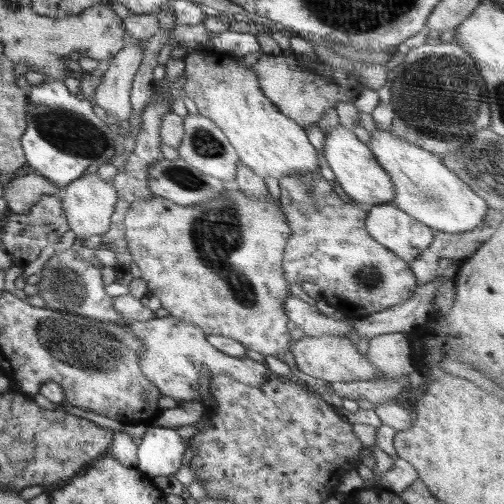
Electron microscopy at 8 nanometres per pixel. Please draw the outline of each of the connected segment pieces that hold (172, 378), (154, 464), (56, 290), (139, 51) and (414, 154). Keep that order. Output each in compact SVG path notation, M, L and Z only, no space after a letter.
M173 316L132 321L127 323L127 327L141 340L143 348L140 352L139 365L145 378L150 380L161 394L174 398L179 404L184 401L202 402L202 397L198 393L198 380L202 376L198 371L200 366L206 366L211 378L227 374L248 386L263 385L272 376L264 363L258 363L247 356L228 356L220 352L209 344L206 340L207 334L204 334L203 330L195 324L188 324Z
M149 425L140 445L137 446L137 468L150 479L156 476L175 475L183 466L186 441L175 429Z
M71 247L53 255L46 261L40 274L42 279L37 285L40 287L39 296L46 302L44 307L112 324L125 323L123 316L113 306L114 298L110 297L104 289L100 268L81 259L79 250Z
M139 44L122 47L107 61L102 82L94 90L96 104L121 121L127 121L132 114L130 94L143 56L144 49Z
M377 128L371 138L369 149L392 179L395 192L392 202L400 210L434 231L446 233L468 232L483 221L489 211L486 201L468 188L438 156L387 130Z

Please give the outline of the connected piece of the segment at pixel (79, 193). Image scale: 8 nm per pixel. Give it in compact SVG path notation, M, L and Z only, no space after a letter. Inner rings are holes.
M96 173L69 182L62 188L60 199L70 230L77 238L84 241L92 235L104 235L110 229L111 214L114 212L118 197L112 183L102 181Z

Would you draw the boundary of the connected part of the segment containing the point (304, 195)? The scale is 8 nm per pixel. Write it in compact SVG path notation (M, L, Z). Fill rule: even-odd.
M320 172L282 177L279 180L279 186L281 188L280 208L286 215L291 234L288 237L282 261L288 283L302 284L312 281L320 284L321 298L338 309L342 316L348 315L354 319L370 317L374 313L402 304L415 293L416 277L408 271L409 263L368 235L365 229L368 207L342 200Z

